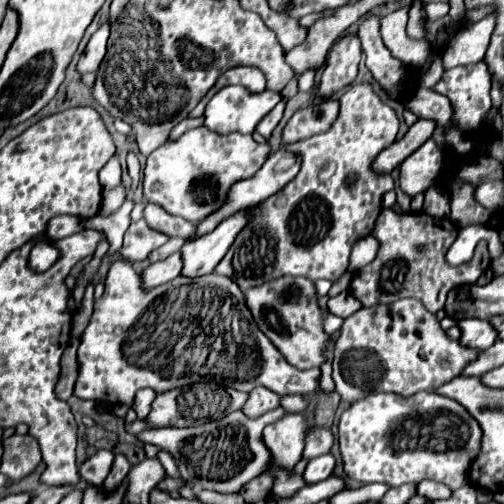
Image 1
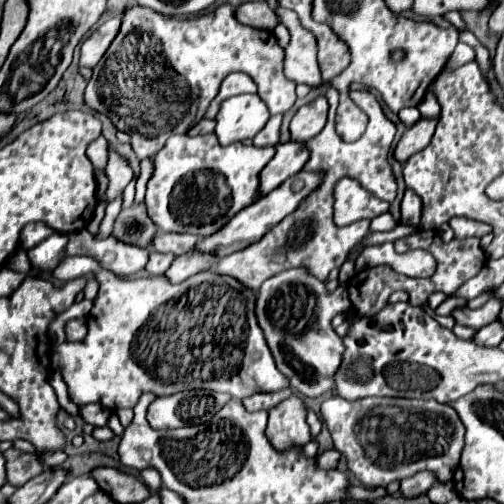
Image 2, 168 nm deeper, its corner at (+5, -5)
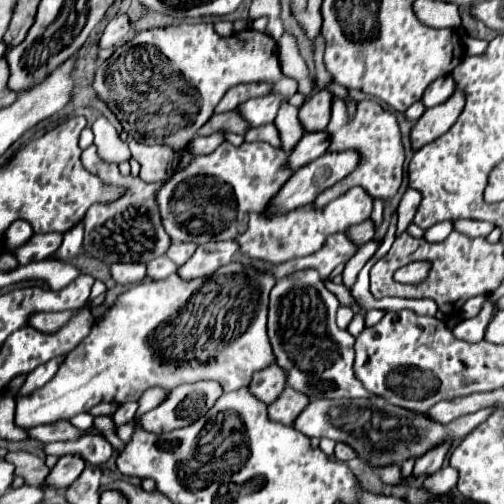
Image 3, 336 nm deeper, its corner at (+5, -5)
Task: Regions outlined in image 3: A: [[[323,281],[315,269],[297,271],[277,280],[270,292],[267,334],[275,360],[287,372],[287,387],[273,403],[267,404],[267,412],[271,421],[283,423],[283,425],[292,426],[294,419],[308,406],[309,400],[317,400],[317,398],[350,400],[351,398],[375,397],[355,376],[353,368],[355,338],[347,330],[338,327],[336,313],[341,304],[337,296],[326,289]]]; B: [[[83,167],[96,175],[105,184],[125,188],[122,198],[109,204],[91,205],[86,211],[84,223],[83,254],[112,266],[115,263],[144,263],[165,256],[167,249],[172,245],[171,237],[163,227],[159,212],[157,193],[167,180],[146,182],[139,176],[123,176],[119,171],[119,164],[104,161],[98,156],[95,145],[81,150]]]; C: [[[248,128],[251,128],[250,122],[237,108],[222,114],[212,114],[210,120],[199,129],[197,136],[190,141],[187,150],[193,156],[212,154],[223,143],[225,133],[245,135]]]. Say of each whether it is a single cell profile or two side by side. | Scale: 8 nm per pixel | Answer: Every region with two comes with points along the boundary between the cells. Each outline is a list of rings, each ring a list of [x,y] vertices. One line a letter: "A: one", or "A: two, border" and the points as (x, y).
A: two, border (287, 386), (301, 391), (309, 399)
B: one
C: two, border (224, 134), (218, 130), (210, 134), (197, 136)

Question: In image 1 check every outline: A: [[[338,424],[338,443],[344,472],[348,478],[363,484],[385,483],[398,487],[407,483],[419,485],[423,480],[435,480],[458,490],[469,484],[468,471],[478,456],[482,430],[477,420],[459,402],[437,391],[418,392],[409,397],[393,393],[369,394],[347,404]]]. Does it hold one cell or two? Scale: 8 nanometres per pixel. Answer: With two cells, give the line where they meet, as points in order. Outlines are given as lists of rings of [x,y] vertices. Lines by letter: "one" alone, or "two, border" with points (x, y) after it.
A: one

